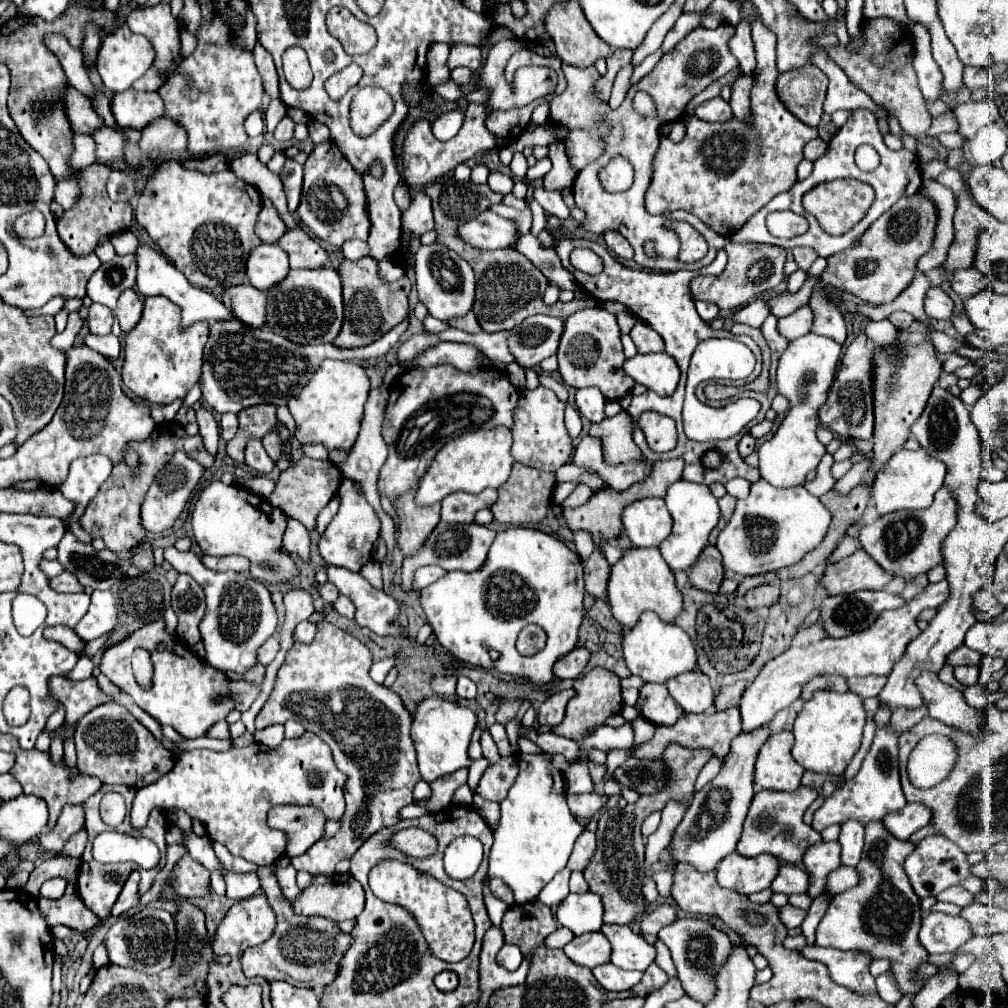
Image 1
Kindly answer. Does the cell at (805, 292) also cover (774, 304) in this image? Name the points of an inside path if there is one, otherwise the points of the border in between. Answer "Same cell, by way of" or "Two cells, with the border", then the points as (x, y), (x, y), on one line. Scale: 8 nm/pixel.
Same cell, by way of (790, 302)

